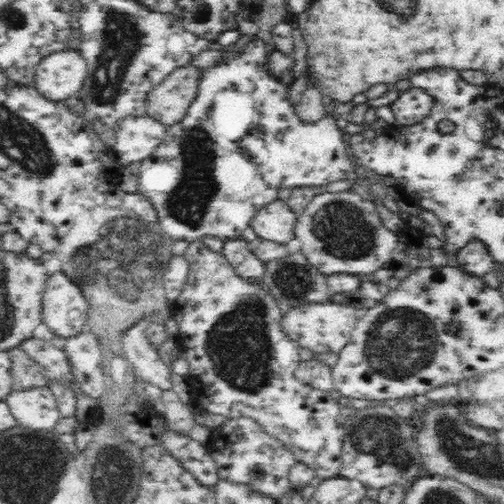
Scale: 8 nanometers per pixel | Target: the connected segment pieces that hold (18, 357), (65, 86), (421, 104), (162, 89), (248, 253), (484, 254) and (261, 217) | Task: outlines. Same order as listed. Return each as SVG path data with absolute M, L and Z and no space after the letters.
M19 346L7 351L12 361L11 373L13 391L22 391L31 387L46 386L39 364Z
M75 48L53 52L36 67L34 85L48 100L66 100L82 90L87 60Z
M401 88L398 100L390 107L396 125L410 126L419 124L426 116L430 116L434 104L434 97L426 94L422 88L412 88L404 94Z
M199 62L176 68L170 74L166 74L146 94L147 116L166 127L183 120L196 96L198 78L200 78Z
M242 238L226 240L221 254L235 268L235 274L248 280L260 280L267 270L267 265L257 255L254 255L253 246Z
M480 240L469 241L452 258L458 258L459 268L474 276L490 279L494 259Z
M276 199L262 206L252 217L251 227L258 234L258 243L271 241L278 244L294 244L294 224L297 213L287 201Z

